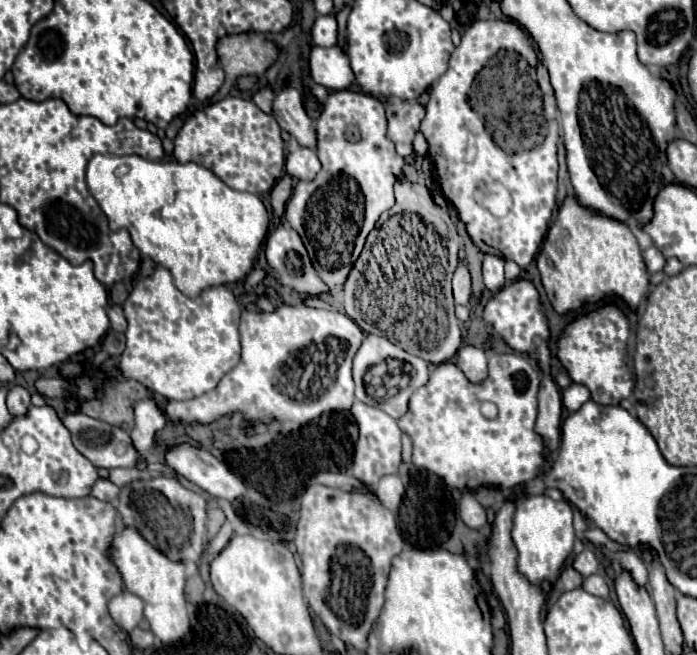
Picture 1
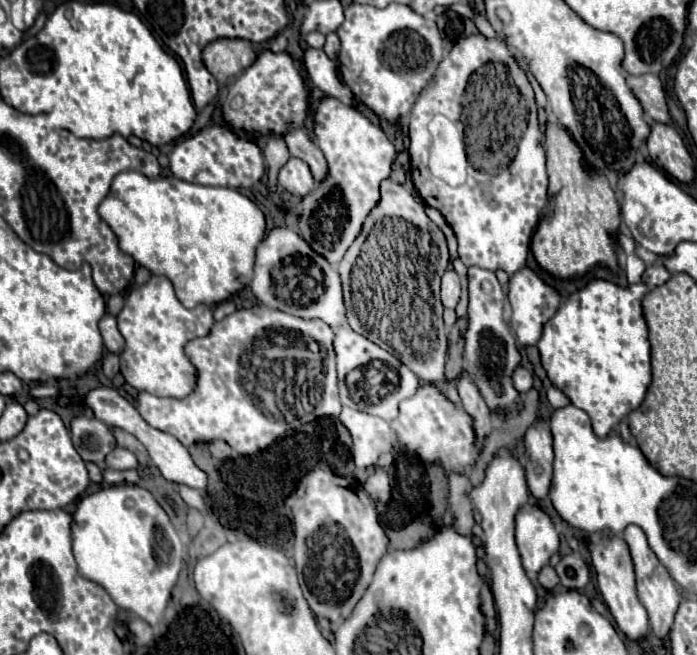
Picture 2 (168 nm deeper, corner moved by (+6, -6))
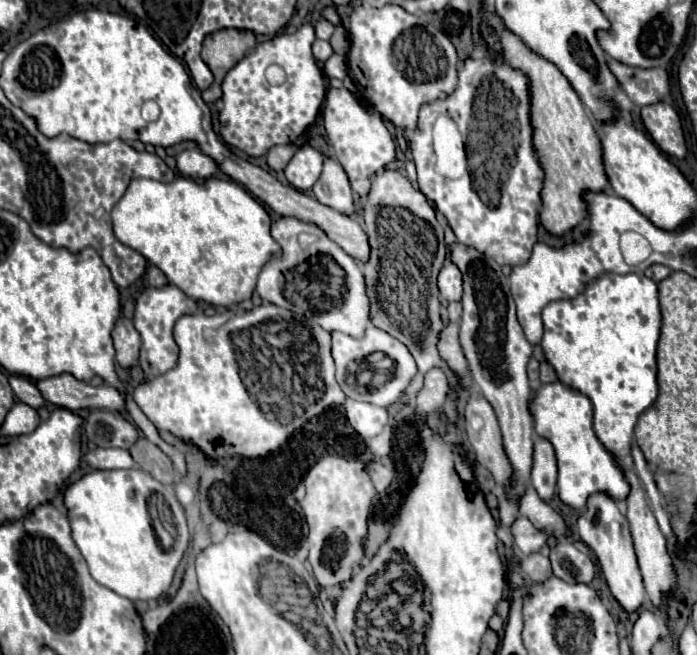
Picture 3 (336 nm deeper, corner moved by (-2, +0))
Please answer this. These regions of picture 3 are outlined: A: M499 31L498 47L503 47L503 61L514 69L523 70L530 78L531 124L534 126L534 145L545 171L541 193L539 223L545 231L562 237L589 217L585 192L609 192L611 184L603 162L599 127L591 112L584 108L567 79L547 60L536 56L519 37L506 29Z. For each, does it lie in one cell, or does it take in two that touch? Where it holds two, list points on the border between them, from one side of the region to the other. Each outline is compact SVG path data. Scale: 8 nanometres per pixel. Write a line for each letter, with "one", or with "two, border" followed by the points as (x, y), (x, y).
A: one

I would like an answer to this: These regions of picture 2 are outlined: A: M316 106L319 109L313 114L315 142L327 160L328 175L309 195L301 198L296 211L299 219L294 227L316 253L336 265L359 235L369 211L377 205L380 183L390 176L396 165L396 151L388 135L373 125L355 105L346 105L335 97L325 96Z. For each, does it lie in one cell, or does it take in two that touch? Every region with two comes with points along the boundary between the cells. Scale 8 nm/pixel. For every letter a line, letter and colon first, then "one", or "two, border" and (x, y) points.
A: one

